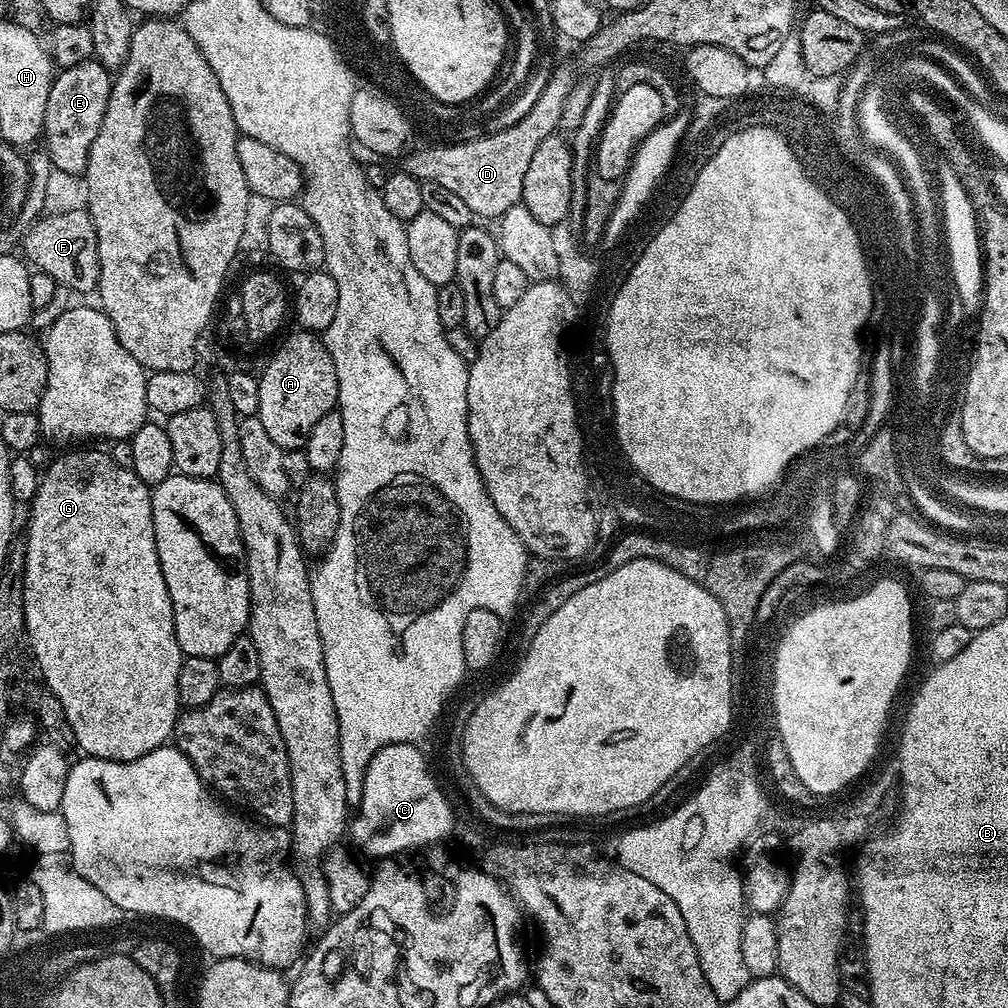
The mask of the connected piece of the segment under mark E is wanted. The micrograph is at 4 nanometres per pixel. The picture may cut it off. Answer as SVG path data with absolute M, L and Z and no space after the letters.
M95 58L55 73L50 94L46 98L42 133L42 144L48 149L53 169L65 171L77 178L87 173L90 150L94 146L94 138L98 138L113 83L110 72Z

